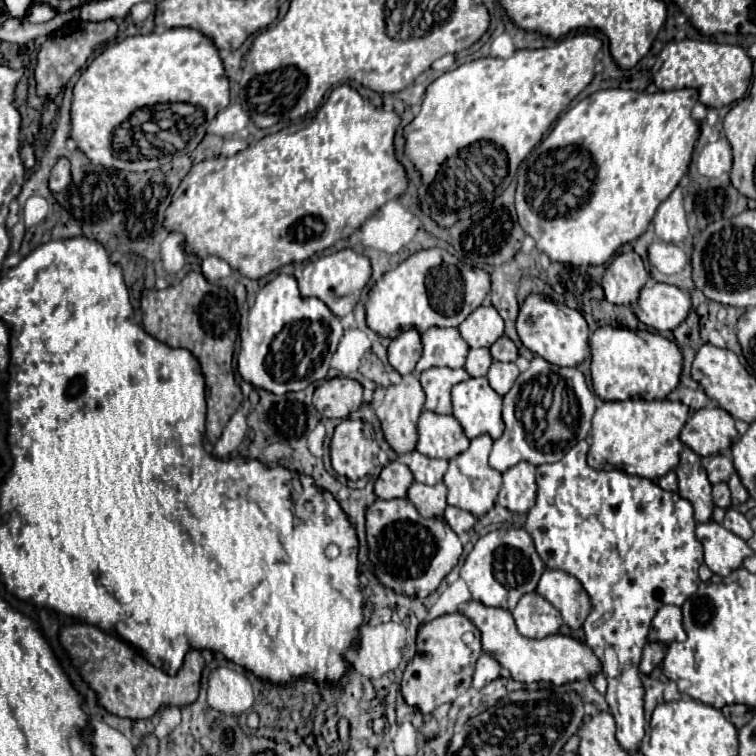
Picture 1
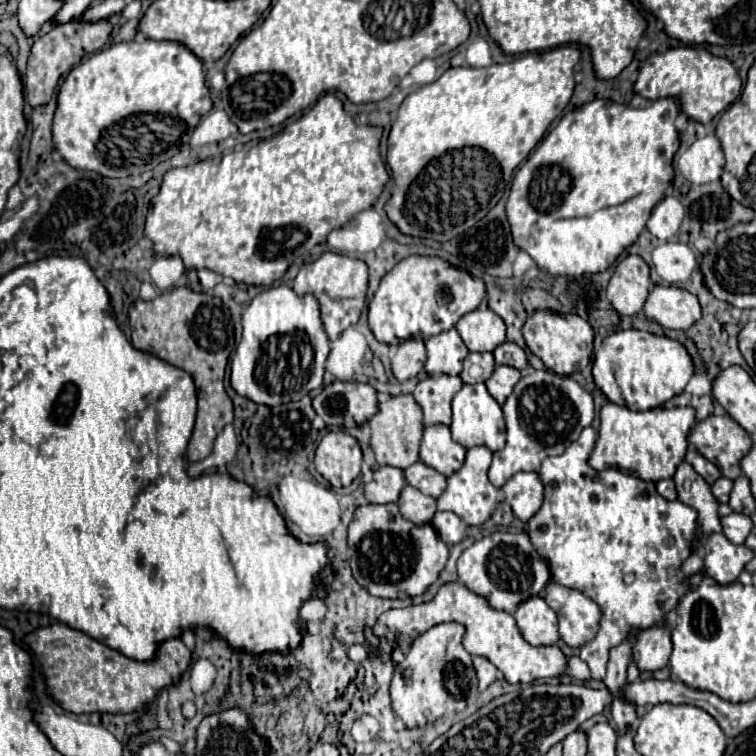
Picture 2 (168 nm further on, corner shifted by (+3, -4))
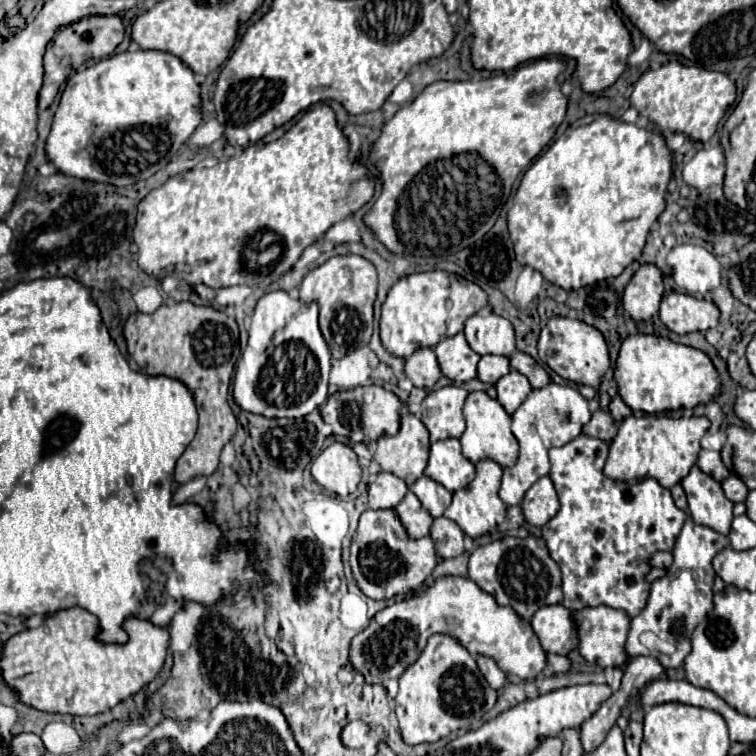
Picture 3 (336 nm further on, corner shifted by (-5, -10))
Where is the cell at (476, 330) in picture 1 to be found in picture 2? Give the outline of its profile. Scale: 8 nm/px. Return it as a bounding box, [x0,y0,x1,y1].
[455,308,505,352]

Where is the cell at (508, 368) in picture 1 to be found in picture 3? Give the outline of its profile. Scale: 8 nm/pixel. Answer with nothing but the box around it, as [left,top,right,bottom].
[495,370,531,414]

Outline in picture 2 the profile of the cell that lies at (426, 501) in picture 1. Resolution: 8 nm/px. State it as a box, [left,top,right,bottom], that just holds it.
[399,486,437,524]

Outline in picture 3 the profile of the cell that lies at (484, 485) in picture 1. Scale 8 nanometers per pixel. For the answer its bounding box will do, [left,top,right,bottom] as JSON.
[445,460,507,538]

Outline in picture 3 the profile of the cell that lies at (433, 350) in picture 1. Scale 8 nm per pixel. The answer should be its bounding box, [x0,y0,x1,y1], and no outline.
[435,332,481,384]

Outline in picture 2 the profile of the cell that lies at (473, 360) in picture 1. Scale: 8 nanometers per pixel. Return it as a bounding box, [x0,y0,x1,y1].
[461,352,495,384]

